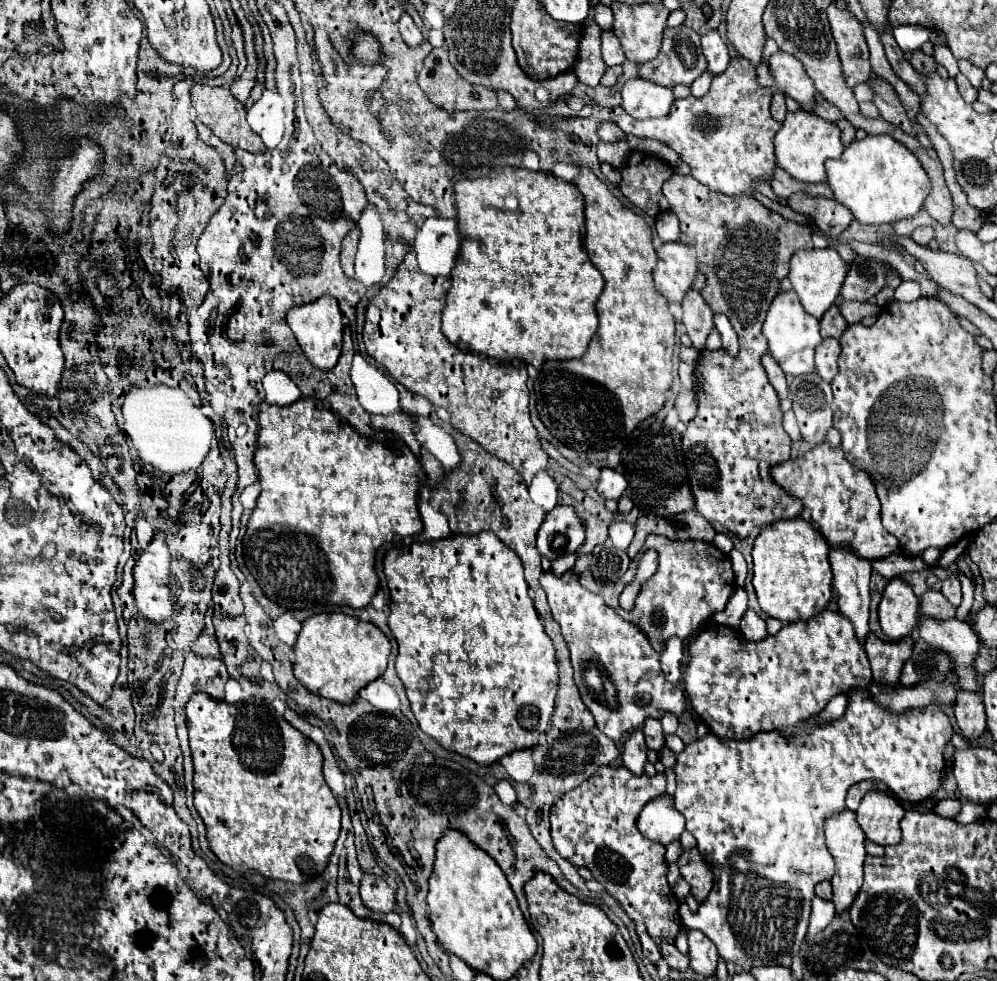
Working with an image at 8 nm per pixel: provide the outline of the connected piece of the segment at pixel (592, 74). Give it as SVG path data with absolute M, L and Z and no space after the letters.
M585 21L579 53L577 53L577 63L573 63L571 71L577 75L581 83L589 87L597 87L605 69L607 65L601 59L601 29L597 27L595 21Z

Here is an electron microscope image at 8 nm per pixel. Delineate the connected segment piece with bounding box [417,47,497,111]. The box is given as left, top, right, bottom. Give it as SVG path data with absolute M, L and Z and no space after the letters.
M445 47L441 49L433 49L429 53L429 57L425 59L423 69L417 75L417 85L421 87L421 91L427 95L429 101L433 101L437 107L445 109L445 111L471 111L471 109L497 109L497 95L495 91L483 87L483 85L471 85L465 79L461 79L457 75L457 71L453 69L453 65L447 59L447 51Z

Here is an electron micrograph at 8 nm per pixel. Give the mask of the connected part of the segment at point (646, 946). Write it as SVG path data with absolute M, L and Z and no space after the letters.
M641 933L639 935L639 939L641 939L641 949L643 949L643 953L645 953L645 957L649 959L649 961L653 961L653 963L657 963L659 959L661 959L661 951L659 951L659 945L647 935L647 933Z

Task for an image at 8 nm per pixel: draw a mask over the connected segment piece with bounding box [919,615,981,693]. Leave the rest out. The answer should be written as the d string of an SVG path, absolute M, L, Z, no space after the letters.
M919 615L919 637L923 637L927 643L941 647L941 651L951 657L955 665L955 675L959 679L959 689L981 693L977 685L977 673L971 669L979 653L979 643L969 623L955 617L939 621L927 615Z

